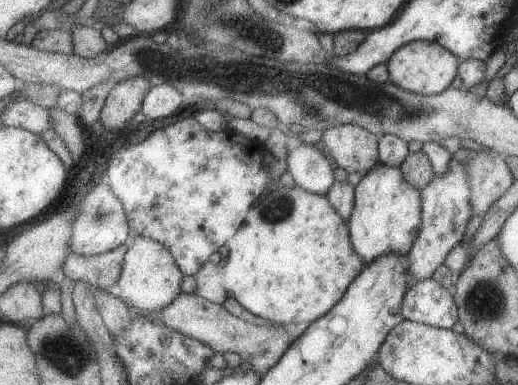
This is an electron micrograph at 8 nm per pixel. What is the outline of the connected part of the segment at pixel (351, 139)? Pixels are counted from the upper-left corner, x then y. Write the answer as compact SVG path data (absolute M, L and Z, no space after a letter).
M342 124L325 129L319 144L335 167L346 173L369 173L379 163L376 136L360 126Z

